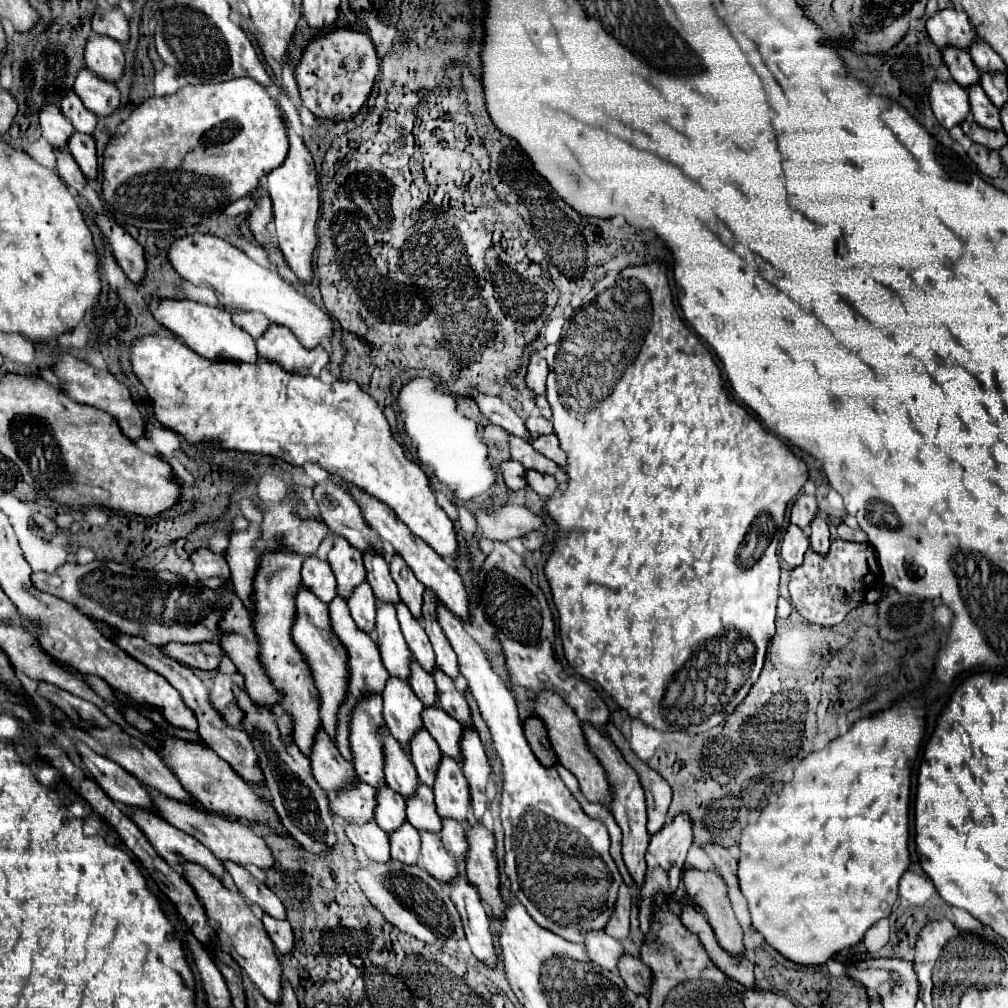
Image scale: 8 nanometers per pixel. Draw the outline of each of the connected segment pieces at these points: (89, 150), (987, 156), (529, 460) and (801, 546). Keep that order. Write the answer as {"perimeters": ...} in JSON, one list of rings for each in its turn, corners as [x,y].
{"perimeters":[[[[73,133],[69,137],[67,149],[75,157],[77,165],[87,177],[97,177],[97,155],[95,155],[95,141],[91,135],[85,133]]],[[[973,143],[967,151],[967,155],[971,157],[971,161],[979,167],[979,171],[987,177],[997,177],[999,169],[1001,169],[1001,159],[999,159],[999,153],[997,151],[991,151],[983,145],[977,145]]],[[[509,435],[509,449],[511,449],[511,459],[523,463],[525,469],[535,469],[535,471],[541,471],[541,473],[551,473],[551,475],[561,471],[559,467],[555,467],[555,463],[551,463],[549,459],[539,455],[531,447],[531,443],[525,443],[523,439],[519,439],[515,435]]],[[[789,523],[785,537],[783,537],[783,543],[781,543],[781,557],[791,567],[795,567],[795,565],[803,563],[803,555],[807,549],[809,549],[809,539],[807,539],[805,531],[795,527],[793,523]]]]}

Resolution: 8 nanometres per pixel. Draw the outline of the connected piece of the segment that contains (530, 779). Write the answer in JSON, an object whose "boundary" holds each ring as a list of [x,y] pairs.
{"boundary":[[[439,605],[437,617],[457,653],[459,671],[469,681],[469,691],[479,705],[503,765],[499,807],[505,829],[505,875],[511,879],[511,893],[521,901],[537,925],[567,941],[583,943],[583,935],[589,929],[605,927],[621,885],[621,875],[609,855],[607,829],[581,809],[555,767],[545,767],[533,757],[523,735],[515,697],[491,669],[483,649],[467,633],[463,621],[443,605]]]}

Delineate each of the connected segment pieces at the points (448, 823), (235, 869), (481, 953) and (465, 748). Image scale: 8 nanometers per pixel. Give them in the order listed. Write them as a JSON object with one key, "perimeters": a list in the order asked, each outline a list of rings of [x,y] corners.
{"perimeters":[[[[451,817],[441,819],[441,841],[451,855],[463,865],[465,863],[465,851],[467,851],[467,841],[465,841],[465,829],[461,821],[455,821]]],[[[223,861],[223,867],[225,871],[233,877],[237,889],[247,897],[251,899],[253,903],[257,903],[265,913],[269,913],[271,917],[275,919],[285,919],[285,907],[283,903],[279,901],[279,897],[265,885],[261,883],[259,879],[255,879],[249,871],[245,871],[241,865],[237,863],[231,863],[231,861]]],[[[455,875],[455,879],[451,879],[449,883],[449,891],[451,891],[449,893],[451,901],[455,903],[461,915],[465,939],[471,945],[473,955],[485,961],[495,953],[495,949],[493,949],[491,931],[489,931],[489,919],[475,893],[475,887],[467,881],[465,875]]],[[[463,727],[459,749],[461,749],[461,769],[463,769],[463,775],[469,783],[469,791],[471,791],[473,817],[477,821],[481,821],[481,815],[487,809],[485,785],[487,785],[487,777],[491,773],[491,767],[487,763],[479,735],[473,727]]]]}

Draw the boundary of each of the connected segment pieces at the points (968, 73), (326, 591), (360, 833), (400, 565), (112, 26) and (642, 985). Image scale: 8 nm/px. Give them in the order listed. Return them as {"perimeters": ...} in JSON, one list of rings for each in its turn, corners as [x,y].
{"perimeters":[[[[947,45],[941,51],[941,55],[943,55],[943,61],[947,63],[947,67],[951,71],[951,77],[961,87],[969,87],[969,85],[979,83],[979,69],[975,67],[975,63],[971,61],[967,51],[963,51],[959,47],[953,47],[953,45]]],[[[315,555],[305,557],[301,577],[303,577],[305,587],[309,587],[323,603],[329,603],[337,595],[335,575],[333,575],[331,565],[327,561],[317,559]]],[[[375,821],[369,823],[347,823],[345,833],[349,841],[359,847],[373,861],[389,861],[389,841],[387,833],[377,827]]],[[[393,555],[389,559],[389,567],[391,567],[391,577],[395,579],[397,587],[399,587],[399,597],[401,601],[411,609],[411,613],[421,619],[421,603],[423,603],[423,591],[425,585],[419,583],[413,575],[413,571],[407,567],[407,563],[403,561],[401,555]]],[[[97,7],[91,19],[91,29],[99,35],[109,35],[117,39],[119,43],[127,43],[129,39],[129,25],[121,7],[109,7],[109,9]]],[[[621,955],[617,961],[617,969],[621,973],[621,979],[633,993],[647,995],[647,987],[651,983],[651,971],[647,971],[647,967],[639,963],[639,959],[631,955]]]]}

